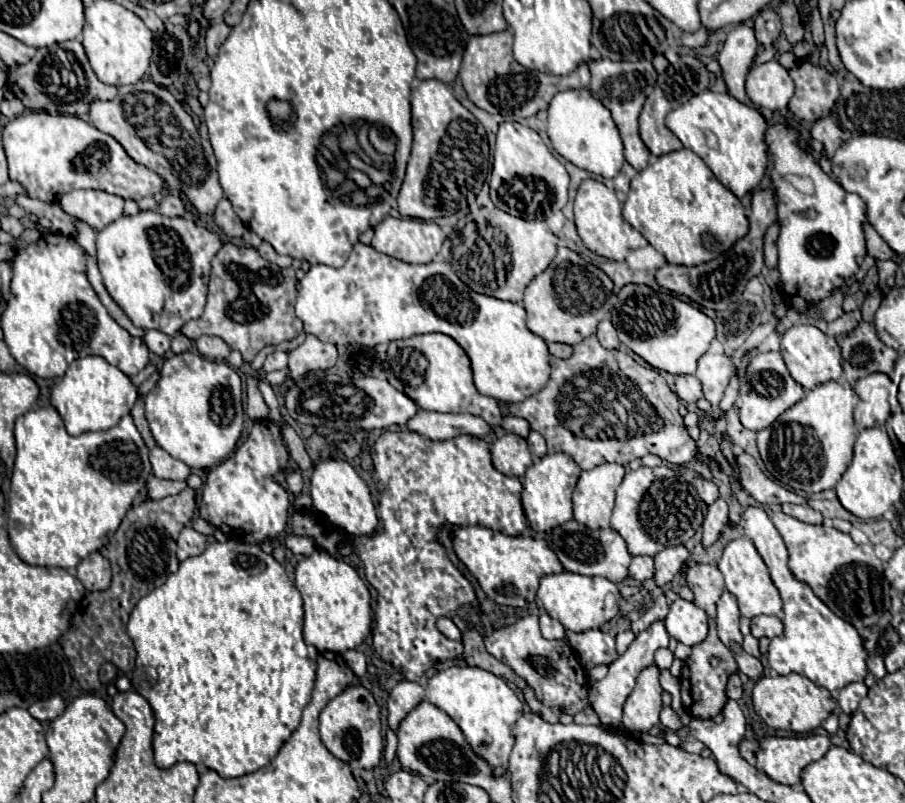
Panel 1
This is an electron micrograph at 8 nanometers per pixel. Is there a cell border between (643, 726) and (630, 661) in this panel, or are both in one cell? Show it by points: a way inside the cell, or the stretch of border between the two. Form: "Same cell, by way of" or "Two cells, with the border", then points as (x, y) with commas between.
Two cells, with the border (621, 728), (623, 706), (635, 687), (637, 676), (639, 676), (643, 668), (649, 667), (654, 663)

